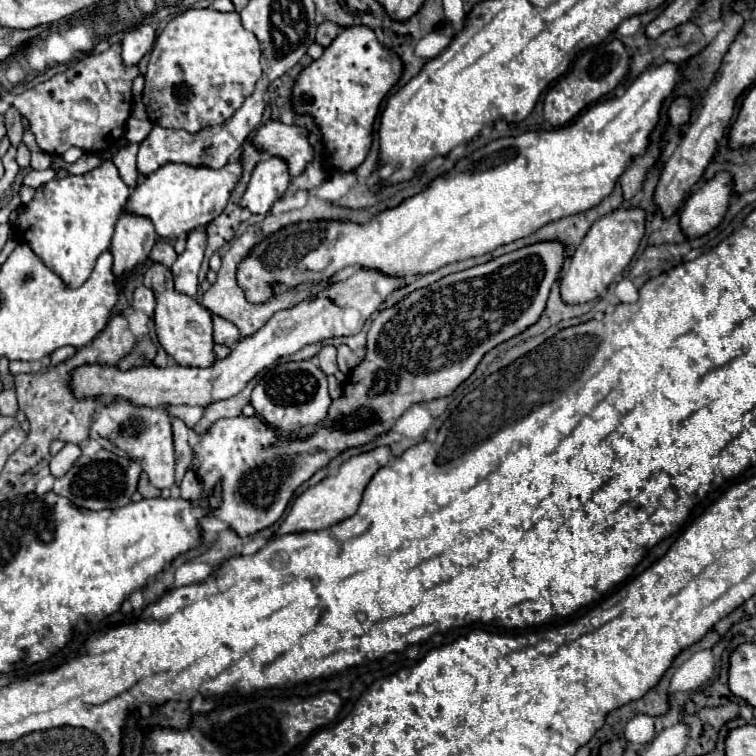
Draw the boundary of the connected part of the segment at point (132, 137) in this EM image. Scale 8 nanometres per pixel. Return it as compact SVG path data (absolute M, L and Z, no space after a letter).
M131 117L127 121L127 129L125 129L125 137L129 143L141 143L147 139L147 135L151 133L153 125L149 125L147 121L141 121L141 119L135 119Z

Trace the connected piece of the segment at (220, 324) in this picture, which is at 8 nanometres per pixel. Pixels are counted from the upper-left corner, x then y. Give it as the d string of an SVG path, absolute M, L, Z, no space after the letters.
M213 317L213 323L215 323L215 341L219 345L235 347L241 341L241 333L231 321L225 321L221 317Z

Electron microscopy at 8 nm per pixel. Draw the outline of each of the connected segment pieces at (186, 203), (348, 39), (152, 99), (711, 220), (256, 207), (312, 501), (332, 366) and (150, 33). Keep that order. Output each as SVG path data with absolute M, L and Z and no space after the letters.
M229 163L225 169L189 169L189 165L163 165L157 173L151 173L143 183L139 183L123 211L151 219L155 233L169 241L179 235L187 235L197 227L209 225L215 217L219 217L229 201L229 193L233 185L241 179L241 165Z
M363 25L341 29L341 33L333 39L333 43L329 47L325 47L323 55L319 59L315 59L311 65L307 65L305 69L301 69L301 73L297 75L293 89L291 89L293 111L297 115L311 115L313 121L317 123L321 137L323 137L323 149L327 153L327 161L325 161L327 169L351 171L363 163L363 159L367 157L367 153L371 149L373 123L379 113L379 105L381 105L383 97L389 93L389 89L399 81L401 71L403 71L403 65L401 65L399 57L393 51L385 49L377 41L377 37L373 37L373 31Z
M213 7L187 9L167 23L163 33L157 37L151 51L149 67L145 73L143 103L153 125L185 129L197 133L203 127L219 125L229 119L243 101L253 93L257 79L261 77L261 49L253 33L249 33L239 19L239 13L221 13Z
M719 171L713 179L705 181L681 209L681 229L687 237L701 237L715 229L727 213L729 197L733 189L733 177L727 171Z
M265 157L253 169L251 181L239 201L241 207L247 207L251 213L267 215L273 203L285 193L289 187L289 169L285 169L285 161L277 161L277 157Z
M377 447L371 449L367 453L359 453L355 457L351 457L349 461L345 461L337 475L329 475L327 479L323 479L321 483L305 489L293 503L289 515L285 517L285 521L281 523L279 531L275 533L275 537L279 535L287 535L287 533L305 533L305 531L319 531L319 529L327 529L329 525L341 523L343 519L351 517L359 503L361 503L361 495L365 485L371 481L371 477L391 461L391 451L389 447Z
M325 345L325 349L321 349L319 357L319 367L325 375L335 375L339 371L337 367L337 349L333 345Z
M137 25L131 31L127 31L121 41L123 65L127 65L127 67L137 65L141 61L141 57L151 51L153 41L155 41L155 31L151 25Z

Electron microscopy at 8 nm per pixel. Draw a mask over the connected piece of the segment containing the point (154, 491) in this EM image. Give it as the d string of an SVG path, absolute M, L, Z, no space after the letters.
M143 473L141 479L139 479L139 493L141 493L143 497L159 497L159 495L161 495L161 491L149 483L149 479L147 479L145 473Z

